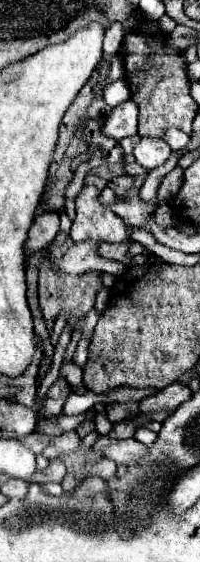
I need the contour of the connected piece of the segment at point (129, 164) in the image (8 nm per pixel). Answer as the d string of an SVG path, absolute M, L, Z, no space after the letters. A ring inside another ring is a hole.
M124 155L122 165L124 165L124 173L126 173L126 175L138 177L138 175L142 175L142 173L144 173L144 169L142 169L142 167L138 167L138 163L134 163L134 157L132 157L132 155Z

